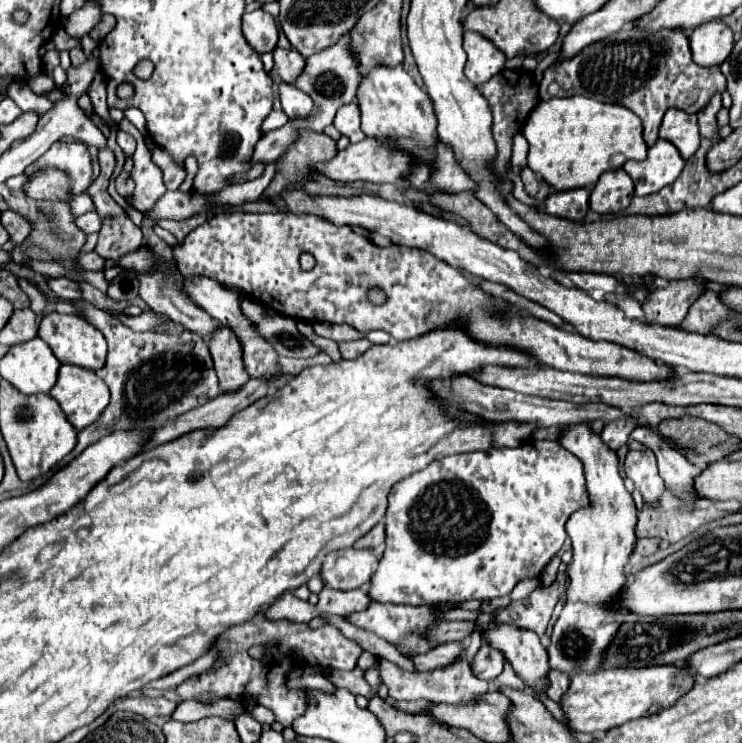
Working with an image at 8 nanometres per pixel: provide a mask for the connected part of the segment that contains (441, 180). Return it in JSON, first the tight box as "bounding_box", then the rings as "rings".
{"bounding_box":[432,142,474,194],"rings":[[[442,142],[436,146],[436,162],[434,162],[432,180],[440,190],[444,190],[444,192],[448,190],[454,194],[474,188],[474,182],[466,176],[466,172],[454,160],[452,150]]]}

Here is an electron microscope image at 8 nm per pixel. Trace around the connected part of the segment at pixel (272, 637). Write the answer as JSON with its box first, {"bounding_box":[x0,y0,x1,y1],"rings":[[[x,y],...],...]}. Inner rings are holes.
{"bounding_box":[176,614,362,726],"rings":[[[262,614],[252,618],[250,622],[242,626],[234,626],[222,634],[222,640],[218,642],[222,650],[222,658],[228,658],[228,666],[222,666],[218,670],[210,668],[204,674],[192,676],[186,682],[182,682],[176,690],[176,694],[182,700],[194,700],[202,692],[214,692],[218,698],[224,698],[226,694],[240,694],[244,698],[252,696],[258,700],[258,704],[270,708],[276,714],[276,722],[282,726],[292,726],[292,722],[304,714],[306,710],[306,690],[288,690],[286,680],[288,674],[308,664],[316,672],[322,672],[326,668],[336,670],[352,670],[356,666],[356,660],[360,658],[362,650],[356,642],[350,642],[344,638],[344,634],[336,626],[324,626],[318,630],[310,630],[306,624],[294,624],[288,620],[270,622]],[[254,644],[266,644],[268,650],[260,660],[252,660],[248,656],[248,648]]]}

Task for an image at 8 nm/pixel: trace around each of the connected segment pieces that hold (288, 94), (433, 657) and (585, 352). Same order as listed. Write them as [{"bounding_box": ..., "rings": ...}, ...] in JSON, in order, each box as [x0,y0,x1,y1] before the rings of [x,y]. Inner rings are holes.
[{"bounding_box":[280,84,314,120],"rings":[[[280,84],[280,102],[282,102],[282,110],[290,120],[308,118],[314,110],[312,98],[292,84]]]},{"bounding_box":[410,642,464,670],"rings":[[[446,642],[446,644],[438,644],[434,650],[428,650],[426,654],[418,654],[418,658],[410,658],[410,660],[414,662],[416,670],[434,670],[434,668],[454,662],[462,652],[464,652],[464,646],[460,642]]]},{"bounding_box":[174,210,674,382],"rings":[[[230,210],[230,212],[218,212],[210,222],[198,226],[196,230],[192,230],[184,240],[182,244],[178,244],[174,250],[174,260],[176,260],[176,266],[180,266],[180,274],[184,278],[188,276],[208,276],[208,278],[214,278],[216,282],[220,282],[222,286],[228,286],[228,288],[238,288],[240,294],[248,296],[248,298],[254,298],[254,302],[262,304],[262,306],[268,306],[272,308],[274,312],[282,314],[282,316],[288,316],[288,318],[294,318],[294,320],[308,320],[308,322],[332,322],[332,324],[350,324],[352,328],[356,328],[358,332],[366,334],[366,332],[372,332],[372,330],[384,330],[388,334],[392,334],[396,340],[412,340],[412,338],[418,338],[422,334],[428,334],[430,330],[440,330],[440,328],[446,328],[446,326],[462,326],[462,330],[466,330],[466,334],[470,334],[470,338],[478,338],[478,342],[490,342],[490,346],[498,346],[498,342],[510,342],[510,346],[522,346],[522,350],[530,350],[530,354],[534,354],[534,358],[538,358],[538,362],[542,362],[544,366],[550,366],[550,368],[556,368],[556,370],[568,370],[568,372],[578,372],[578,374],[590,374],[590,376],[618,376],[618,378],[628,378],[628,380],[638,380],[638,382],[650,382],[654,378],[672,378],[674,372],[670,366],[662,364],[658,366],[658,362],[650,360],[650,358],[644,358],[642,354],[630,350],[630,348],[624,348],[620,344],[612,344],[612,342],[592,342],[592,340],[586,340],[584,336],[580,334],[574,334],[574,332],[566,332],[562,328],[556,328],[554,324],[550,322],[544,322],[544,320],[538,320],[538,318],[532,318],[532,316],[522,316],[518,310],[514,310],[512,304],[504,302],[504,300],[496,300],[492,298],[490,294],[486,294],[482,288],[478,288],[476,284],[472,284],[460,270],[452,268],[450,264],[442,262],[440,258],[432,256],[430,252],[426,250],[418,250],[418,248],[410,248],[410,246],[398,246],[398,244],[390,244],[386,248],[380,248],[376,244],[372,244],[368,238],[360,236],[360,234],[354,234],[350,226],[334,226],[322,218],[316,218],[316,216],[296,216],[296,214],[284,214],[284,212],[276,212],[276,214],[252,214],[252,212],[236,212],[236,210]],[[300,254],[312,254],[314,260],[316,260],[316,266],[312,270],[302,270],[300,268]],[[372,288],[380,288],[384,290],[386,294],[386,302],[382,306],[376,306],[368,300],[368,290]]]}]

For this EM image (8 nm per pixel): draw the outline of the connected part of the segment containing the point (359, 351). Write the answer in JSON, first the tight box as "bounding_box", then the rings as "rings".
{"bounding_box":[338,338,372,360],"rings":[[[366,338],[356,340],[356,342],[338,342],[338,348],[346,360],[354,360],[354,358],[362,356],[368,348],[372,348],[372,342],[368,342]]]}

